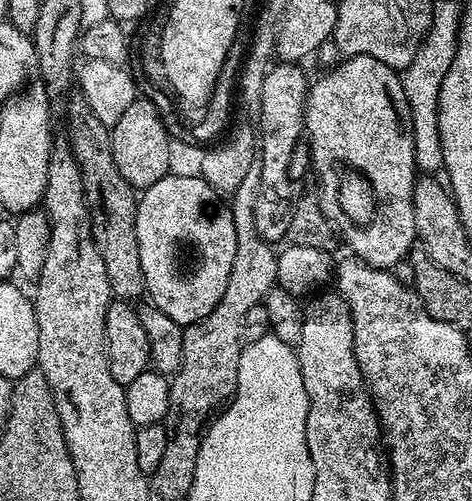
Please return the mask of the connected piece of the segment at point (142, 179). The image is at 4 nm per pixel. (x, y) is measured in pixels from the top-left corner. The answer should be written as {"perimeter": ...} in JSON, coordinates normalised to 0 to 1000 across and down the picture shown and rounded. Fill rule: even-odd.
{"perimeter":[[[290,192],[273,216],[256,230],[256,240],[233,253],[235,293],[239,295],[239,327],[248,327],[248,343],[265,351],[265,359],[288,375],[309,375],[333,367],[352,347],[364,345],[362,289],[367,277],[354,265],[350,248],[322,208],[318,194]]]}

